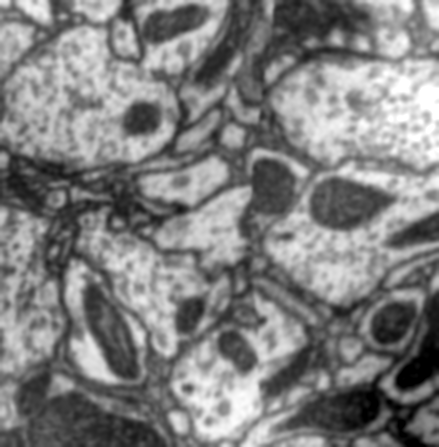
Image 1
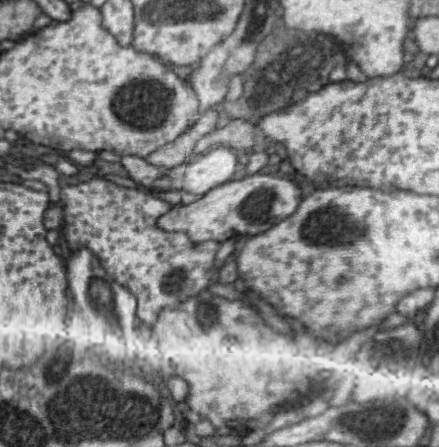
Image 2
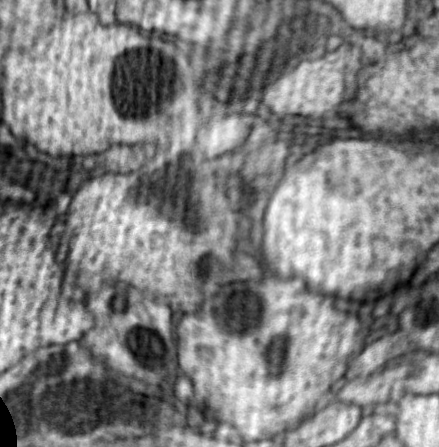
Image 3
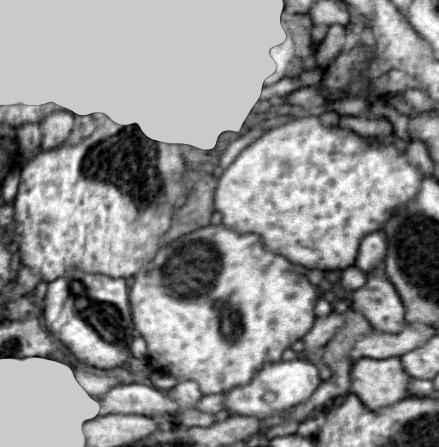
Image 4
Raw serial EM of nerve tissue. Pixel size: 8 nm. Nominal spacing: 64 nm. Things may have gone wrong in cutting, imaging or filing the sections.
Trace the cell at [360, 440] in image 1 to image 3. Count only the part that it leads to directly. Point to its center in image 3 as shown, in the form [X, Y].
[386, 408]

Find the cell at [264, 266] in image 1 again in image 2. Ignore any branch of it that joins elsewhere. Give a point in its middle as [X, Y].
[228, 275]

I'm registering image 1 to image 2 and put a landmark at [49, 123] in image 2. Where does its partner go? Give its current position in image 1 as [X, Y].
[57, 150]

